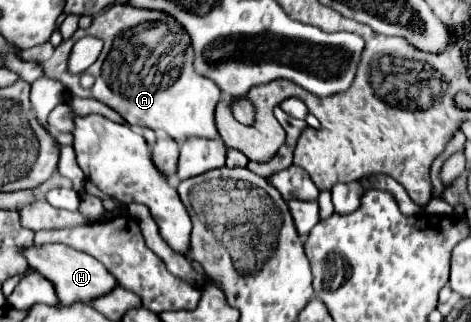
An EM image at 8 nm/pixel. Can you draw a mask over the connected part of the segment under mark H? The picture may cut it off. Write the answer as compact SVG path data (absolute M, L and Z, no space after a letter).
M31 244L29 248L25 248L23 256L27 258L29 266L37 274L47 276L47 280L53 282L59 304L63 304L63 306L73 304L73 302L89 302L93 298L107 294L109 290L113 290L117 286L115 278L105 270L105 266L99 260L95 260L93 256L89 256L85 252L63 246L63 244Z

